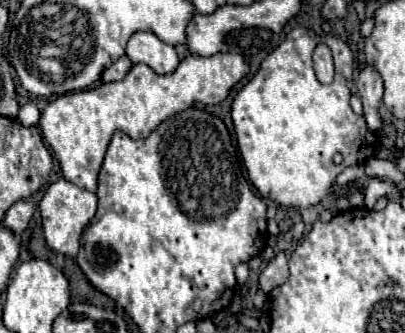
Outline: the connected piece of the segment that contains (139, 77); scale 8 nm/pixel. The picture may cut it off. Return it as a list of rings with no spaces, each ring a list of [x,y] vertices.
[[[217,53],[213,57],[189,55],[171,75],[157,75],[151,67],[139,63],[121,81],[59,95],[41,111],[39,127],[61,163],[63,177],[81,189],[97,191],[97,175],[115,131],[123,131],[131,139],[145,139],[165,119],[189,109],[193,103],[221,103],[231,87],[245,77],[247,69],[245,57],[237,53]]]

